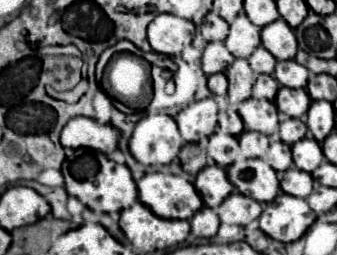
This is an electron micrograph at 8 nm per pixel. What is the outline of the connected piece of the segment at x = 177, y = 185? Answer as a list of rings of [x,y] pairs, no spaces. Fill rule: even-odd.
[[[154,172],[136,182],[140,200],[160,218],[190,220],[200,210],[202,200],[196,188],[174,174]]]

